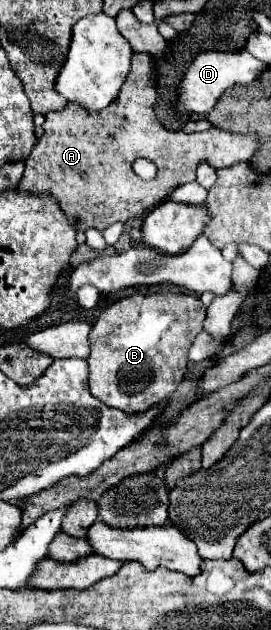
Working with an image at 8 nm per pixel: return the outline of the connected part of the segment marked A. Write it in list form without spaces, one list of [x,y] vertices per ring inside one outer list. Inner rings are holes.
[[[133,54],[127,82],[123,84],[119,98],[111,102],[107,110],[101,110],[99,114],[83,114],[79,106],[67,104],[59,112],[49,112],[43,124],[43,136],[39,138],[31,156],[25,160],[25,172],[19,182],[19,190],[53,194],[59,200],[59,206],[67,214],[73,228],[83,232],[87,228],[97,228],[99,232],[103,232],[115,222],[133,220],[145,208],[157,204],[161,198],[171,194],[177,186],[193,182],[197,166],[201,162],[207,162],[211,168],[225,168],[239,162],[247,162],[247,158],[255,154],[255,138],[243,138],[243,134],[227,134],[215,128],[195,134],[165,130],[155,116],[157,86],[155,82],[151,82],[151,70],[155,70],[151,54]],[[137,158],[149,158],[157,164],[157,176],[153,180],[141,180],[133,172],[133,162]]]

